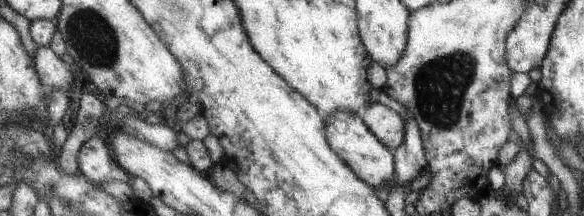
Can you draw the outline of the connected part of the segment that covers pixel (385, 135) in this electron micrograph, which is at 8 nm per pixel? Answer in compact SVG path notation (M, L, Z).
M373 103L365 108L362 120L372 130L373 134L394 152L405 142L405 120L387 106Z

